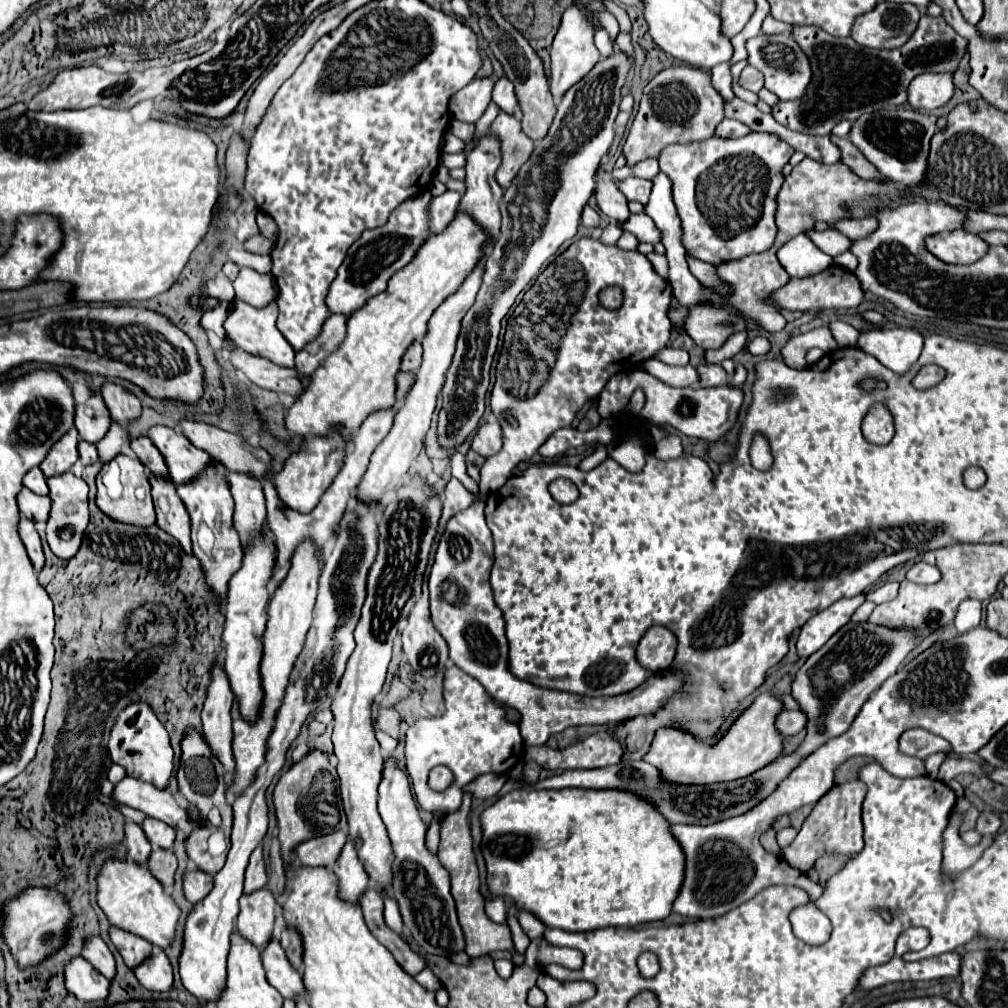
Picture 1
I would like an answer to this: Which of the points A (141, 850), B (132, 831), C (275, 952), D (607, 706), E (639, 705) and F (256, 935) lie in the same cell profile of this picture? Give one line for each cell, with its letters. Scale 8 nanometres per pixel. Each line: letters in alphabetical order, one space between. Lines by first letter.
A B
C
D E
F

